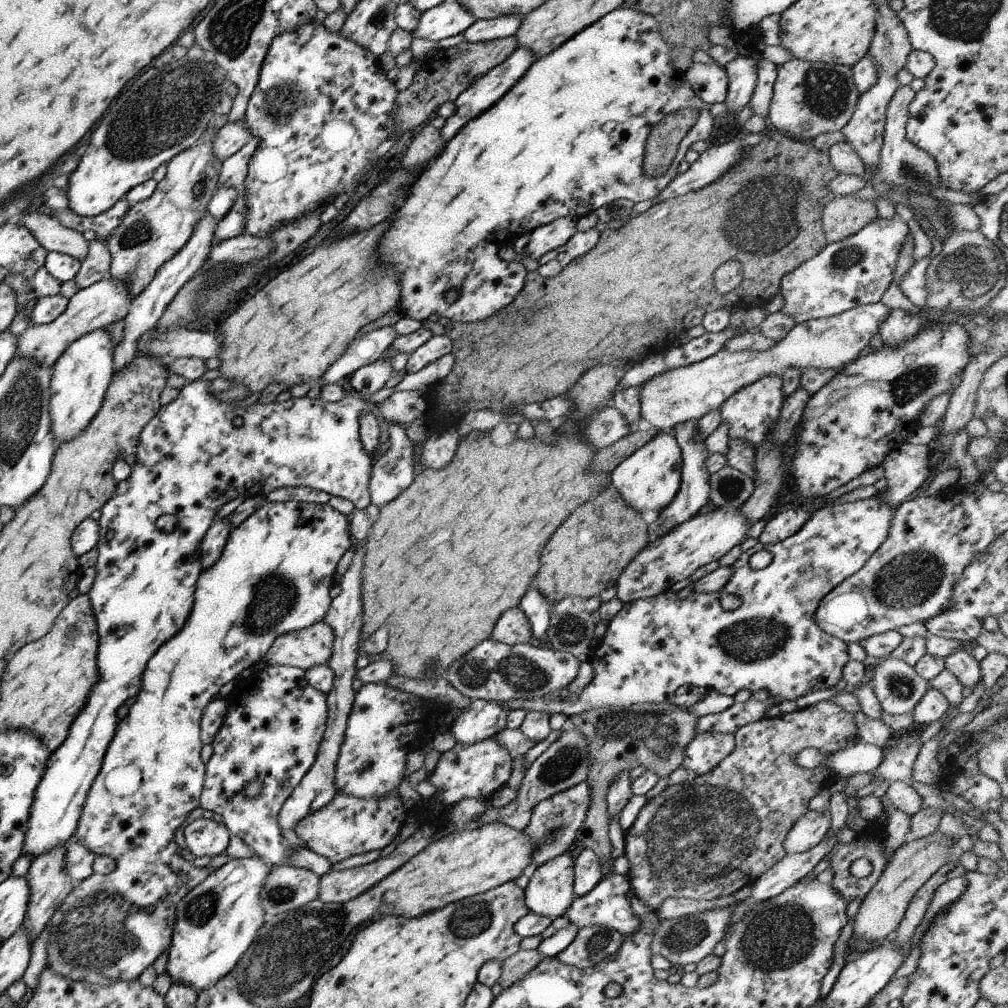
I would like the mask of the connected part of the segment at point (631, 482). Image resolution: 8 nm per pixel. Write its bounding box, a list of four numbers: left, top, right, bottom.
[610,432,682,518]

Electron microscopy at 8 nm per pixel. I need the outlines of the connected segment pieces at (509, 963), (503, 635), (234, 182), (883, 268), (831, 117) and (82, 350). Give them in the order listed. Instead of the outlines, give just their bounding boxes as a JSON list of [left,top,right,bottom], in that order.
[[499,950,542,989],[491,607,533,645],[217,137,260,195],[779,217,912,324],[770,59,859,141],[49,327,115,444]]

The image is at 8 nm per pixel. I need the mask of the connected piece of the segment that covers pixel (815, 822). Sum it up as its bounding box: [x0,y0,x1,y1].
[783,811,831,855]

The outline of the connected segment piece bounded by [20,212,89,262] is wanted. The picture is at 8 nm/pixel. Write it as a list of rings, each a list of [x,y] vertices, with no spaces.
[[[26,214],[20,223],[33,234],[34,239],[48,252],[55,251],[82,261],[88,253],[89,242],[82,232],[68,230],[56,217],[46,214]]]

